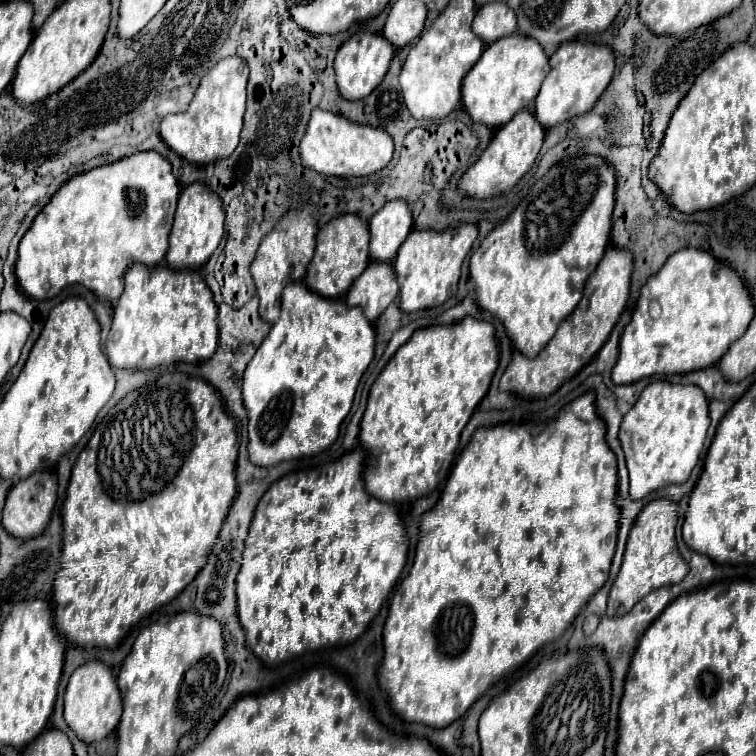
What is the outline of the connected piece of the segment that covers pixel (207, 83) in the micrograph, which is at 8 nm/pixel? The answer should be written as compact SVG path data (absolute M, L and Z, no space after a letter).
M228 56L216 62L200 80L200 86L188 110L182 114L170 114L162 120L162 140L176 154L198 166L228 158L236 150L242 130L242 116L246 108L246 82L248 66L242 58Z

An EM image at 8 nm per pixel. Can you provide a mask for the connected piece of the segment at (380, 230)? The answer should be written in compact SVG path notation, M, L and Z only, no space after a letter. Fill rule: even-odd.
M404 200L388 202L370 220L370 258L392 262L412 230L412 212Z

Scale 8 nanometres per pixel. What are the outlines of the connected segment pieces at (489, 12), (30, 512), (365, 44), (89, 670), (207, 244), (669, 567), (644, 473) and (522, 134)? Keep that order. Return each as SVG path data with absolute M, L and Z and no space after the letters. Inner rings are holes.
M504 2L486 4L478 8L472 22L472 30L482 38L484 44L492 44L516 32L516 16Z
M50 470L34 472L30 478L14 484L12 490L8 492L4 514L2 514L2 526L6 528L6 532L10 536L20 538L20 540L30 540L30 536L40 536L44 532L46 524L50 522L50 514L52 514L54 504L56 504L56 476L54 476L54 472L50 472Z
M356 32L350 40L346 40L340 46L336 60L334 60L336 84L338 84L340 94L346 100L364 100L366 96L370 96L372 90L384 80L392 56L394 56L394 46L382 34Z
M98 660L86 662L80 668L76 668L64 692L64 718L68 726L76 732L76 736L86 744L102 740L110 732L114 732L120 716L122 716L122 698L112 670Z
M190 184L182 190L178 198L178 210L174 216L174 226L170 232L170 248L166 254L166 262L170 268L202 268L212 252L218 248L224 236L224 208L220 198L206 184Z
M652 500L638 514L628 536L622 568L608 596L608 616L622 616L630 612L632 606L648 592L660 586L678 584L686 576L688 564L678 554L676 540L674 540L676 522L678 522L678 504L672 500Z
M652 382L622 420L620 444L630 472L630 498L640 500L658 488L684 484L698 462L710 426L708 400L694 384Z
M528 110L518 112L508 124L496 130L488 148L482 152L476 164L472 164L462 174L458 182L458 192L470 198L492 198L492 196L504 194L506 190L514 188L518 180L532 168L542 148L542 142L544 142L544 128L538 124L534 114Z

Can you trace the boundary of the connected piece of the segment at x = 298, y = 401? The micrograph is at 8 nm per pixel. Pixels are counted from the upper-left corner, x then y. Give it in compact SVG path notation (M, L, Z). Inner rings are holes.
M290 282L286 284L284 292L282 292L282 312L278 322L270 328L268 336L264 338L264 342L258 346L254 358L250 360L250 364L244 370L244 382L242 382L242 400L244 400L244 408L248 412L248 456L252 460L252 464L258 466L274 466L286 460L298 460L304 456L316 456L322 450L326 450L328 446L332 446L340 434L340 426L344 422L344 418L348 416L350 408L352 408L352 400L354 400L354 392L356 386L360 382L360 376L364 374L364 370L368 368L368 364L374 358L374 328L368 322L368 318L364 316L362 308L350 308L346 306L342 300L334 300L334 298L324 298L318 296L316 292L308 292L310 288L304 282Z

